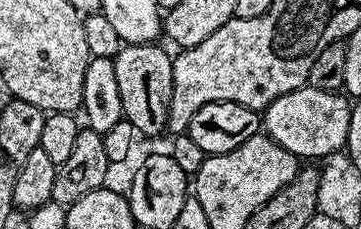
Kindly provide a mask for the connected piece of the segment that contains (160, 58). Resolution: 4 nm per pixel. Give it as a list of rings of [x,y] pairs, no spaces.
[[[135,42],[123,45],[114,59],[116,68],[116,84],[120,87],[120,104],[122,105],[122,117],[127,122],[134,125],[135,131],[142,134],[158,134],[166,130],[166,121],[170,111],[170,101],[172,100],[172,68],[174,58],[166,50],[161,50],[161,45],[145,42],[136,44]]]

